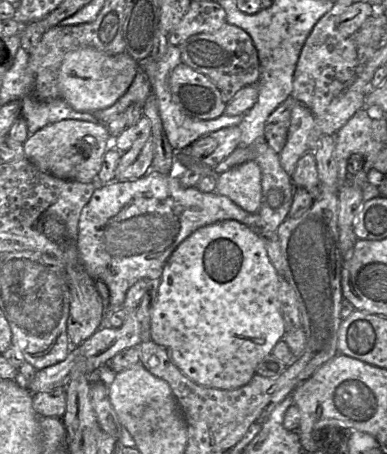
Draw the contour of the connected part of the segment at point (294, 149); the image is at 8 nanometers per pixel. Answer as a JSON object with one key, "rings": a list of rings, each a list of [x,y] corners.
{"rings":[[[296,101],[290,107],[290,123],[286,142],[279,153],[280,164],[289,176],[294,173],[299,159],[309,151],[310,136],[314,127],[314,115]]]}

